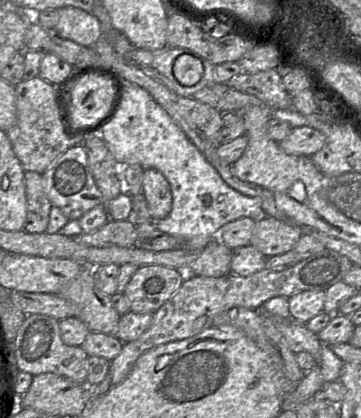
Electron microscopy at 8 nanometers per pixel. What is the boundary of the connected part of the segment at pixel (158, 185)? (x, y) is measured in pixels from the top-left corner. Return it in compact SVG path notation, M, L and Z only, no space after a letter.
M144 169L142 192L153 221L160 221L169 215L172 209L171 187L160 171Z

